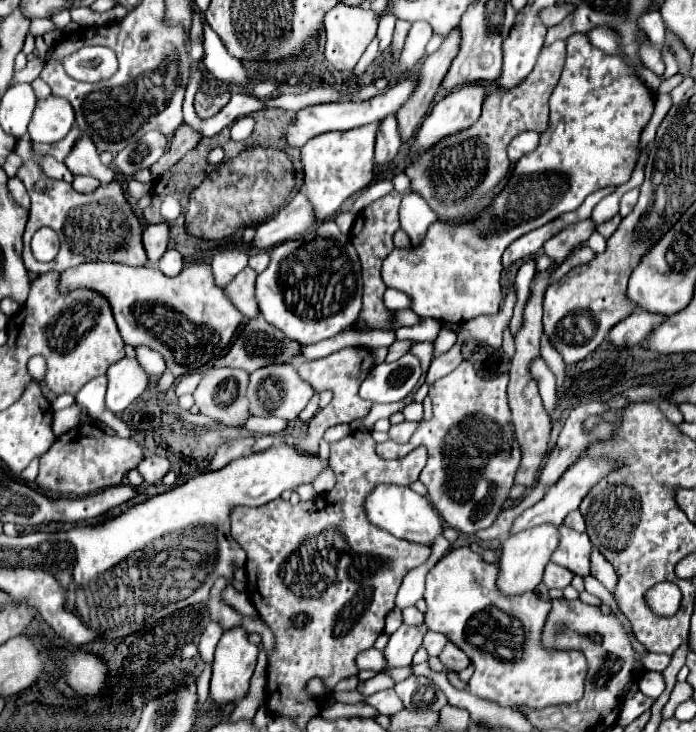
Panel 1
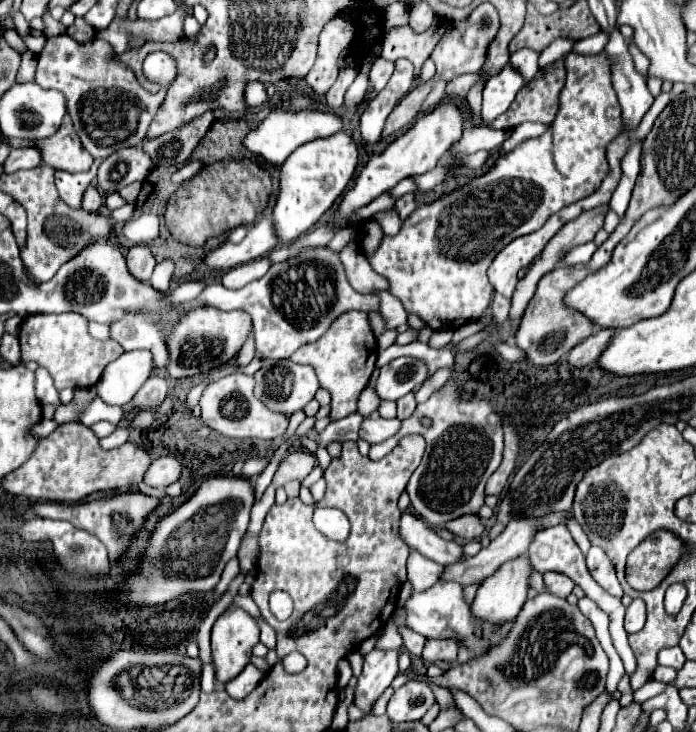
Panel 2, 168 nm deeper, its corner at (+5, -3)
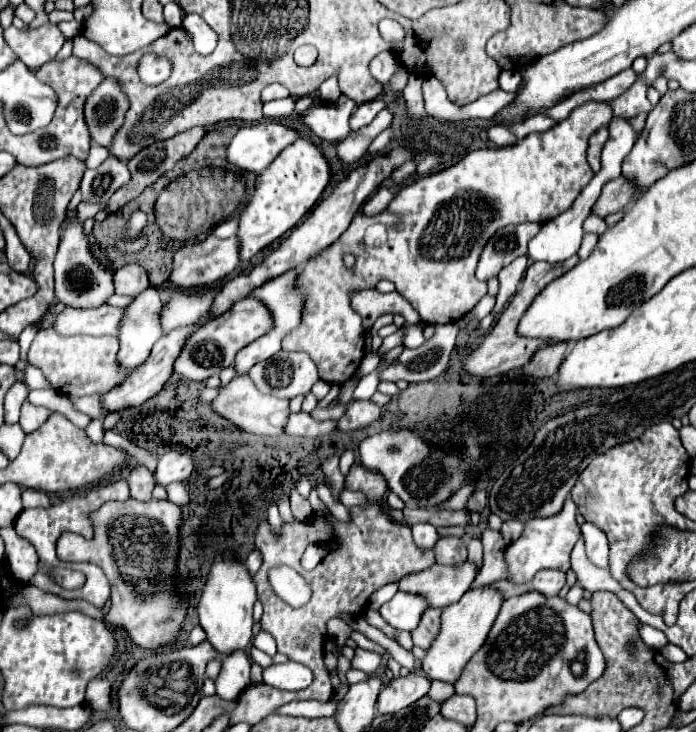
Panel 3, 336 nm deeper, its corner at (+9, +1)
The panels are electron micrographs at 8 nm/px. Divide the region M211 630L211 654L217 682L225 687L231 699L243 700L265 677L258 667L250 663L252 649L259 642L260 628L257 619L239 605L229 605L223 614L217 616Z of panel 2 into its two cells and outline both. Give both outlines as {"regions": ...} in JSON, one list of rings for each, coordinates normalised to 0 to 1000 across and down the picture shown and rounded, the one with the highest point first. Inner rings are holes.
{"regions":[[[[329,827],[320,839],[312,842],[303,861],[303,893],[310,928],[316,937],[323,937],[328,929],[342,923],[348,914],[359,906],[362,887],[372,877],[374,858],[369,846],[365,846],[353,833],[343,827]]],[[[356,906],[348,918],[325,932],[323,944],[335,956],[349,956],[365,940],[371,937],[372,932],[378,929],[381,922],[374,914],[362,906]]]]}

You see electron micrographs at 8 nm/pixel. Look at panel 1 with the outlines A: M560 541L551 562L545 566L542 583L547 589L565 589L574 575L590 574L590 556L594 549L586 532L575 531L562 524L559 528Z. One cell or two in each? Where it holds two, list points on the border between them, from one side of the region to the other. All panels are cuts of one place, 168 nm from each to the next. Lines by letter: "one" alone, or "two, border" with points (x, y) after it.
A: two, border (551, 562), (565, 566), (574, 574)

